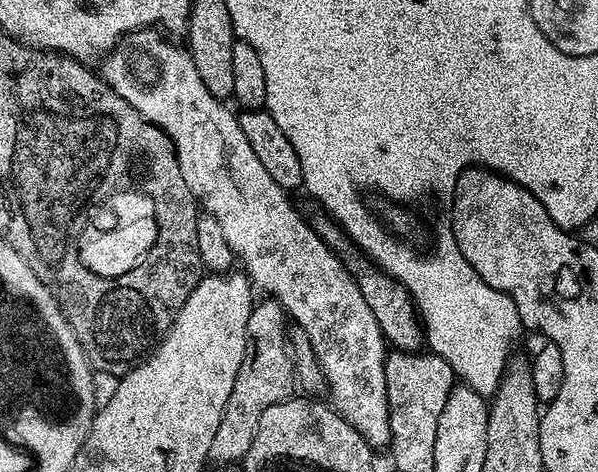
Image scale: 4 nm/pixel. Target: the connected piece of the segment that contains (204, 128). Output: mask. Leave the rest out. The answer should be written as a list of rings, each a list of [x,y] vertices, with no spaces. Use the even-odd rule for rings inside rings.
[[[159,29],[128,31],[102,60],[103,82],[170,137],[185,185],[189,185],[196,204],[217,219],[225,233],[225,241],[229,241],[229,249],[233,249],[247,278],[258,290],[260,287],[264,291],[264,296],[276,299],[297,326],[305,329],[313,345],[315,359],[323,370],[323,381],[329,395],[331,391],[330,406],[349,425],[353,425],[361,437],[365,437],[369,446],[373,449],[386,448],[391,442],[385,385],[389,344],[381,333],[381,325],[377,325],[377,317],[373,317],[373,309],[369,309],[369,301],[361,297],[354,274],[343,268],[339,260],[342,258],[323,242],[310,222],[306,223],[299,216],[298,209],[287,200],[290,199],[288,192],[280,189],[277,181],[273,181],[261,166],[261,161],[257,161],[249,140],[245,133],[241,133],[238,114],[234,110],[231,112],[224,100],[215,99],[213,93],[205,89],[190,51],[186,46],[166,43],[163,38],[164,32]]]

